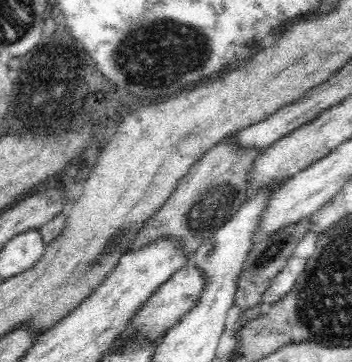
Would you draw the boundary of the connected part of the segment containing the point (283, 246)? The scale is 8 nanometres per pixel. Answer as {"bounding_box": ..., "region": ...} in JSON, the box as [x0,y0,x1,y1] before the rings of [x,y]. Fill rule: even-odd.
{"bounding_box":[234,218,308,310],"region":[[[302,218],[296,223],[284,225],[282,229],[270,233],[269,236],[265,236],[255,243],[248,254],[247,260],[244,262],[244,267],[237,283],[234,304],[245,310],[260,303],[261,297],[266,289],[270,287],[271,281],[282,271],[282,268],[287,264],[289,257],[294,254],[296,246],[302,241],[307,231],[308,220]]]}

